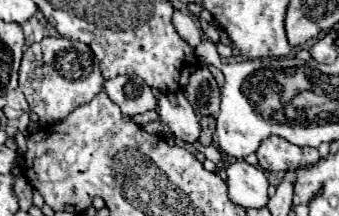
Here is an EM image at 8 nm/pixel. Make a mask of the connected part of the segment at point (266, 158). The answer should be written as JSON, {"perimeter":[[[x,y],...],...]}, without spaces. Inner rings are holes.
{"perimeter":[[[270,135],[260,143],[256,157],[260,167],[270,173],[288,171],[290,167],[300,167],[300,165],[312,165],[320,159],[318,149],[298,147],[276,135]]]}

